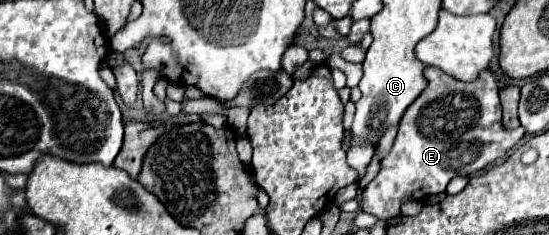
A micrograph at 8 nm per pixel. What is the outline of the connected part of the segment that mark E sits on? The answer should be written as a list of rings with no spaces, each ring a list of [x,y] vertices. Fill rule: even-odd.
[[[435,66],[423,72],[427,86],[421,96],[405,110],[397,138],[389,154],[381,160],[379,174],[367,184],[361,210],[377,218],[397,216],[405,200],[421,200],[429,194],[445,192],[455,176],[471,176],[503,158],[523,136],[519,126],[507,130],[501,124],[499,88],[489,70],[473,82],[457,82]]]

